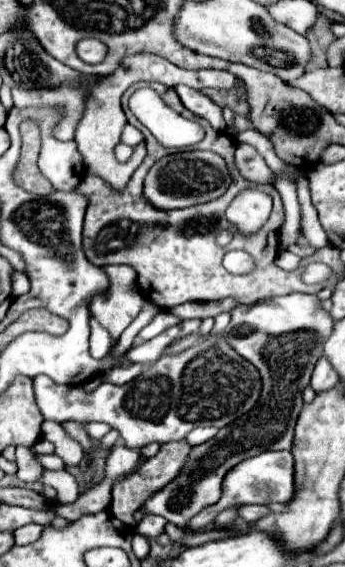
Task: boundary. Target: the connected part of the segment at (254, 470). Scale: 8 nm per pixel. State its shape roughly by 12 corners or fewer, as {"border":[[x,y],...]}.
{"border":[[291,452],[239,462],[221,484],[221,500],[189,528],[205,528],[237,504],[289,502]]}

